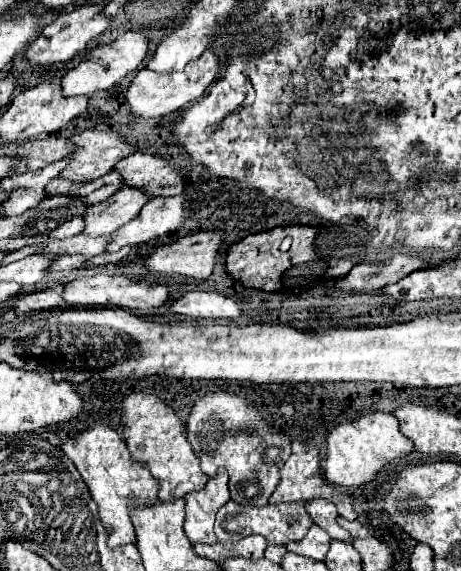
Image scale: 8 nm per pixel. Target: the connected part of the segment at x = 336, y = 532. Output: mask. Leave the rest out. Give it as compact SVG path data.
M314 499L306 505L306 511L310 513L310 517L314 519L314 523L318 527L322 527L322 529L326 529L326 533L330 533L332 539L338 539L338 541L344 541L344 543L354 541L354 537L336 523L338 511L336 511L334 503L330 503L326 499Z

